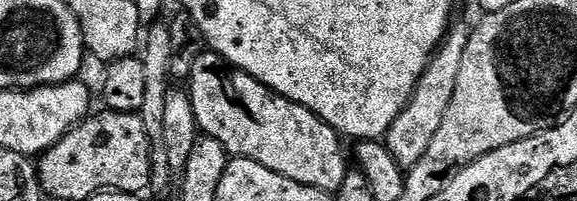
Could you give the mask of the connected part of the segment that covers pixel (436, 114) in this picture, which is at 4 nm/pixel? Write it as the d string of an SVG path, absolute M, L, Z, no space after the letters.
M454 26L445 35L435 54L425 66L425 71L417 81L417 87L409 99L408 105L395 117L389 130L383 136L383 142L393 154L397 164L408 169L427 153L427 145L431 145L431 137L435 137L439 125L443 125L443 117L447 113L447 105L451 105L451 93L455 93L455 77L459 77L459 61L463 57L463 49L467 47L469 36L466 28Z

